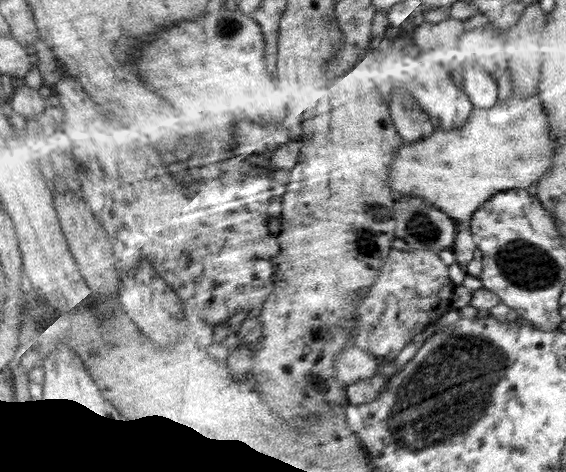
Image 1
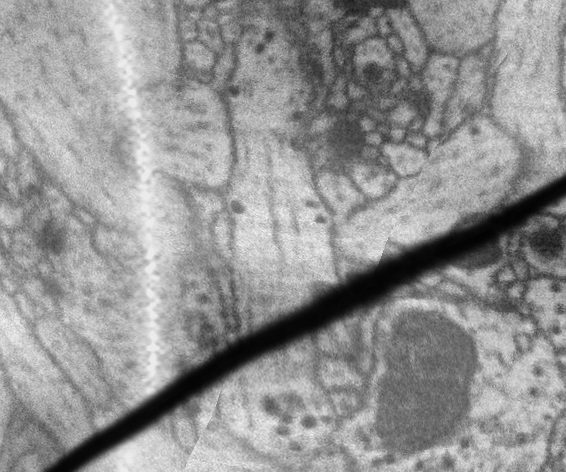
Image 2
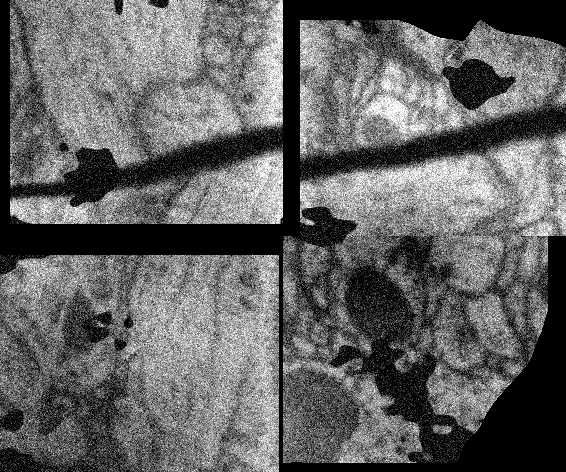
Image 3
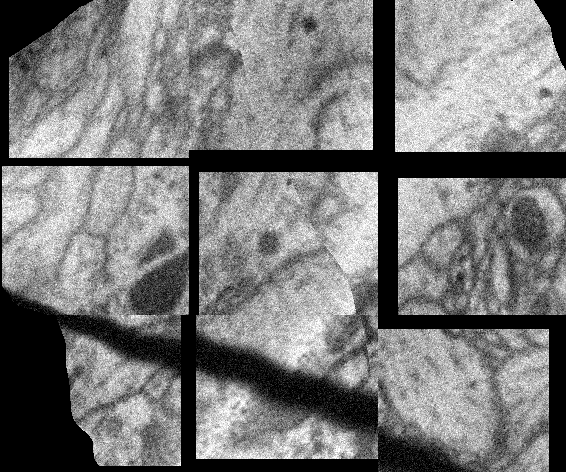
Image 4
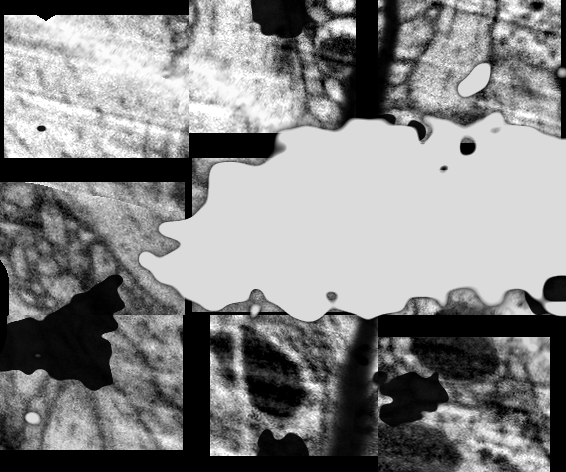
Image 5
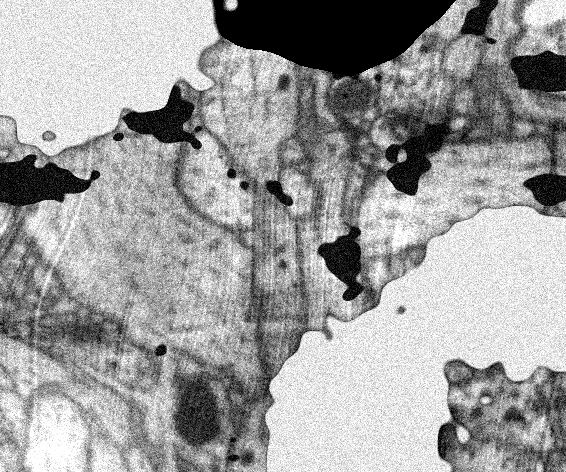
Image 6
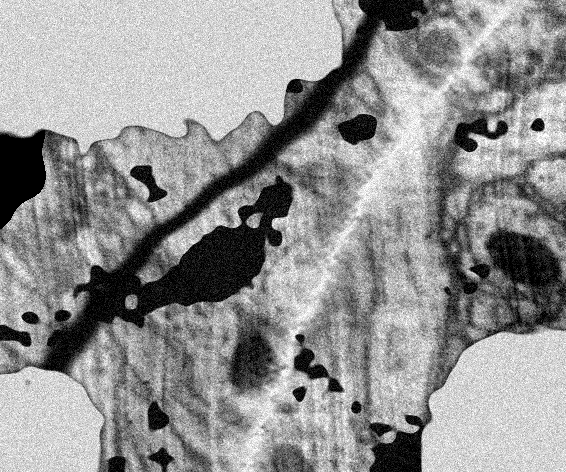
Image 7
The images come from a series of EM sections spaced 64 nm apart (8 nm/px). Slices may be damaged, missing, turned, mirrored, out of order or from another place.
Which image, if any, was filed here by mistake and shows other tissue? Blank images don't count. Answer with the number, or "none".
none

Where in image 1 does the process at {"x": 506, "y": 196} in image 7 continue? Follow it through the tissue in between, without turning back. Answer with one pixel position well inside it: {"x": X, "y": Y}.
{"x": 527, "y": 261}

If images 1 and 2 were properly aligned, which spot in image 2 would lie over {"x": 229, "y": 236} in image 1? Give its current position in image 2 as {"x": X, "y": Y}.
{"x": 188, "y": 346}

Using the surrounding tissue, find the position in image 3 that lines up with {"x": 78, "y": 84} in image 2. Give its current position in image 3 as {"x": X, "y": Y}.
{"x": 98, "y": 24}

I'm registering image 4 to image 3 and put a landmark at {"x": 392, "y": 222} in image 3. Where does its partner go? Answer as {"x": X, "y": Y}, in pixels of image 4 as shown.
{"x": 387, "y": 358}

